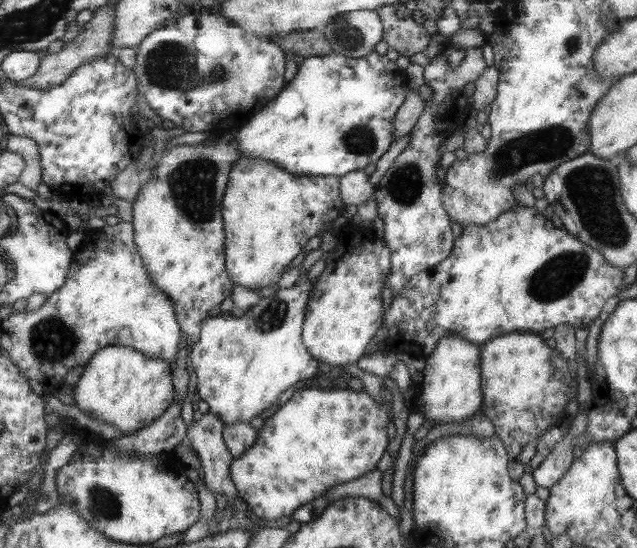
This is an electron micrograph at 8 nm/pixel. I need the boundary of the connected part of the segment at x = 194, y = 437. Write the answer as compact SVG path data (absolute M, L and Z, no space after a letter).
M204 413L185 428L186 443L201 463L203 481L214 495L237 497L237 491L229 474L233 457L221 437L222 422L211 413Z

